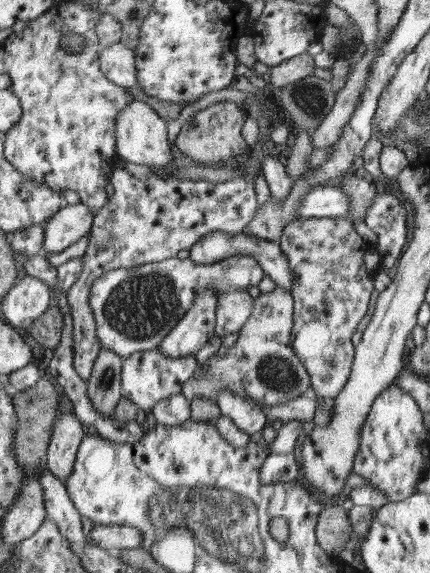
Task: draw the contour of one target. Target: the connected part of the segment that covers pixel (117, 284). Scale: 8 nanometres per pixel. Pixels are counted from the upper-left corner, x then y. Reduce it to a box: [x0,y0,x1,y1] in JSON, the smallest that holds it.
[90,255,265,359]

